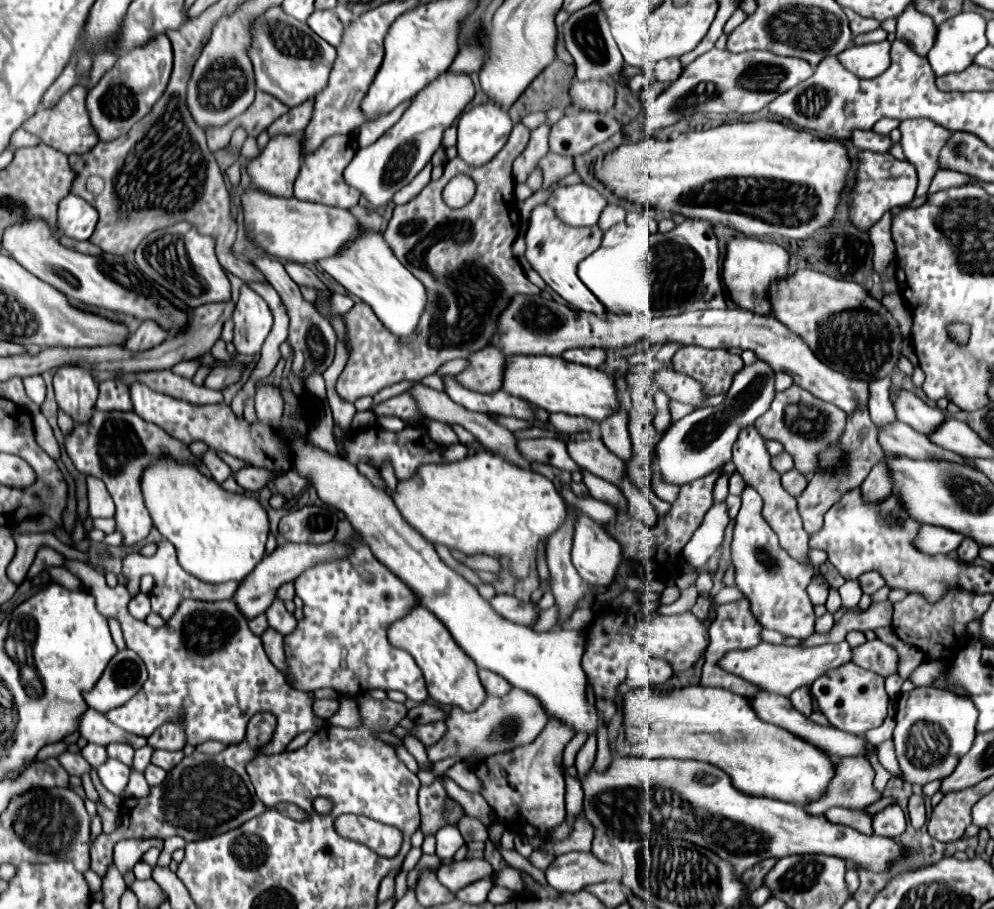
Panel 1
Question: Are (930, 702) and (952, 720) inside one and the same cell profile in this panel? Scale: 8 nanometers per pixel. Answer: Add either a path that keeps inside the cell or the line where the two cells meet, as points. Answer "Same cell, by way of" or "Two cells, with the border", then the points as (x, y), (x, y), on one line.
Same cell, by way of (940, 717)

